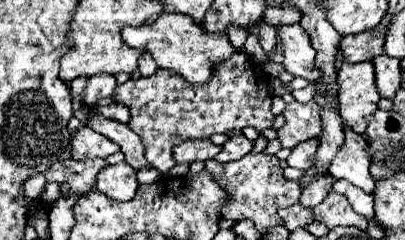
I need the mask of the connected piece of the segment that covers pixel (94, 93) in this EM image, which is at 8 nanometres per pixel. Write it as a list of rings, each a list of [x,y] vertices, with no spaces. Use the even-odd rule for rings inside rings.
[[[100,74],[100,76],[88,78],[86,88],[84,88],[84,104],[96,104],[100,98],[112,96],[114,88],[116,88],[114,76]]]

